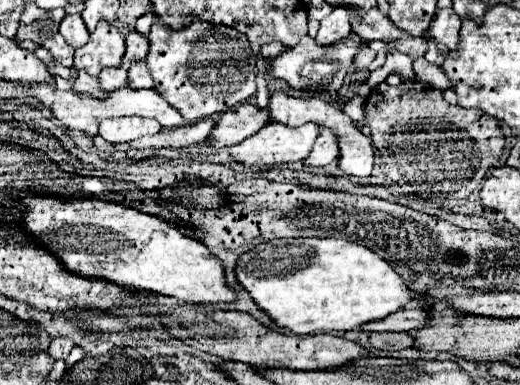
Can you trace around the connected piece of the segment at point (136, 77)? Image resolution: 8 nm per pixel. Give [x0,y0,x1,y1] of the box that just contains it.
[128,60,154,90]

